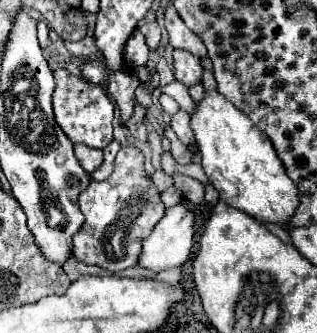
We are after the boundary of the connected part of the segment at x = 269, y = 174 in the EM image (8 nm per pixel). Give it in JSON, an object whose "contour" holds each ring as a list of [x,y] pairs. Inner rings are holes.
{"contour":[[[206,90],[204,98],[196,102],[190,118],[204,172],[220,192],[220,200],[244,210],[256,220],[280,226],[288,224],[298,208],[298,190],[286,176],[286,168],[276,156],[270,138],[266,138],[266,134],[262,134],[262,130],[258,130],[250,118],[246,118],[246,114],[242,114],[218,90]]]}

